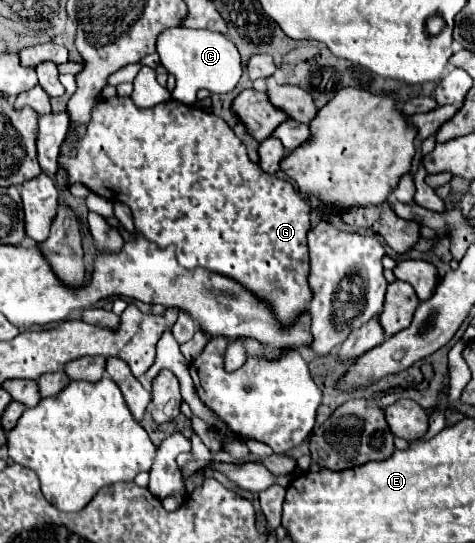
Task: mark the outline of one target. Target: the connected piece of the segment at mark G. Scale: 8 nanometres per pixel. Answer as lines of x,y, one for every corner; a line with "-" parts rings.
115,96
115,98
101,100
101,102
95,104
95,108
91,112
91,122
87,126
87,132
79,142
75,142
75,148
77,148
75,156
69,156
67,148
61,150
61,162
69,172
69,184
81,182
91,192
95,192
95,194
99,194
99,196
103,196
103,198
107,198
111,202
127,204
133,210
135,230
143,238
147,238
149,242
155,242
161,248
173,246
177,262
181,266
189,268
189,270
191,268
205,268
205,270
223,274
227,278
235,278
235,282
239,282
241,286
247,286
247,290
251,290
251,294
255,294
261,302
269,304
269,308
275,314
275,320
279,322
281,328
291,326
307,310
307,304
311,300
311,286
307,286
307,274
309,274
307,232
309,232
311,208
307,206
307,202
295,192
295,188
287,180
263,172
255,162
249,160
245,144
235,136
235,132
229,128
229,124
223,118
219,118
219,116
215,116
211,112
205,112
205,110
197,110
193,106
185,106
185,104
177,102
177,100
167,100
167,102
161,102
161,104
153,106
153,108
137,108
131,102
131,98

